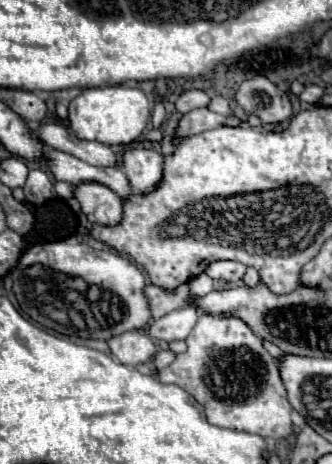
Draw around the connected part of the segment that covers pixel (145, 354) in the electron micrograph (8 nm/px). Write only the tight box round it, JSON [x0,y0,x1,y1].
[106,332,156,366]

